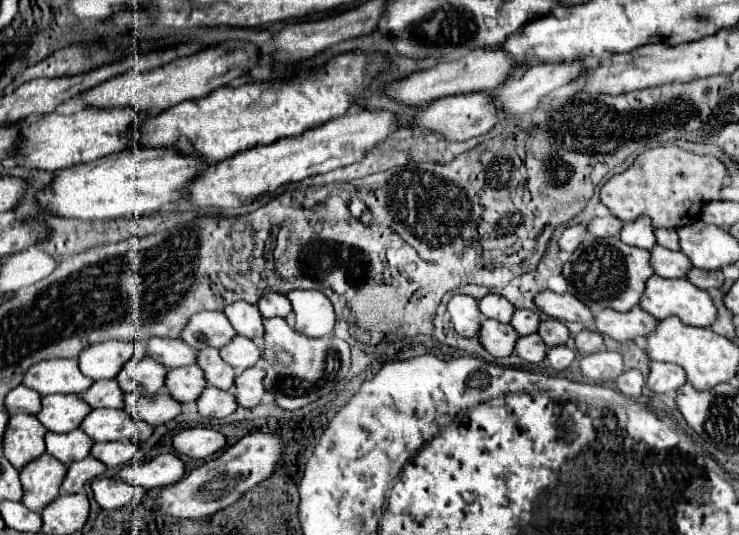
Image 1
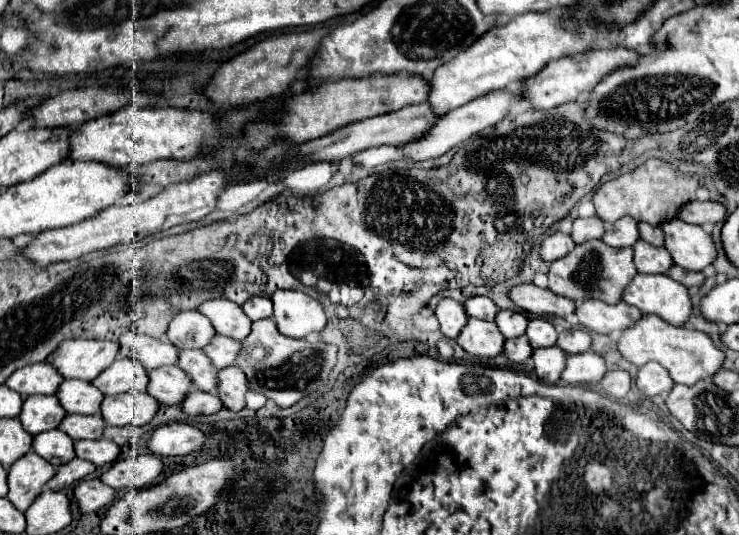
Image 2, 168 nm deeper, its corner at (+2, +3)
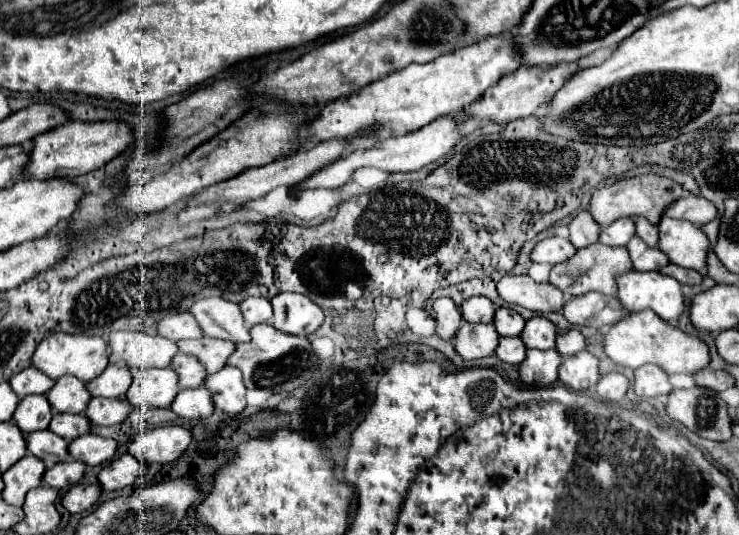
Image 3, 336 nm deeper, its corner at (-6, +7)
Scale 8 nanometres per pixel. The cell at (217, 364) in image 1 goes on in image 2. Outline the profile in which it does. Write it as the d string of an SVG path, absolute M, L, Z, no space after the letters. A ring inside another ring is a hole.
M182 349L178 367L182 367L190 375L192 383L200 391L216 391L216 367L212 365L212 361L208 361L208 355L202 349Z

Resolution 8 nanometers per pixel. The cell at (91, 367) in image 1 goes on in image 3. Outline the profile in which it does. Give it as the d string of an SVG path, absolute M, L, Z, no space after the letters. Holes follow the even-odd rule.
M54 333L50 337L44 337L44 341L40 341L40 345L36 347L36 353L32 355L32 367L46 373L50 379L72 375L86 383L96 379L106 369L106 365L108 365L108 343L102 337L90 335Z

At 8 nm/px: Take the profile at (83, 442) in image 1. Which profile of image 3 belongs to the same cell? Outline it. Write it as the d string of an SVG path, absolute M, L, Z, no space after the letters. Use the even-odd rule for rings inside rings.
M48 429L28 433L26 435L26 449L34 457L42 459L46 467L52 467L58 461L68 457L68 443L66 443L66 439L58 437L56 433L52 433Z

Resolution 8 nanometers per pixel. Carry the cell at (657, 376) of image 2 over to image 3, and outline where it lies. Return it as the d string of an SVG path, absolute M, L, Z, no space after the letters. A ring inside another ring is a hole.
M642 365L634 371L634 393L638 397L656 397L668 395L672 385L668 383L668 375L656 365Z

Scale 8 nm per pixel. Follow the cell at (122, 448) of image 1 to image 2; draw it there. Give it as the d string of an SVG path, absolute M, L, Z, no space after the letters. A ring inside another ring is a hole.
M98 439L98 441L76 441L76 457L94 463L96 467L104 467L114 463L120 455L120 447L114 441Z

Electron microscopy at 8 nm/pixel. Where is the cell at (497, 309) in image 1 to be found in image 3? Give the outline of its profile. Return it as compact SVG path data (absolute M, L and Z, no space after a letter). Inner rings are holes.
M470 297L460 305L460 313L468 323L492 323L494 305L486 297Z

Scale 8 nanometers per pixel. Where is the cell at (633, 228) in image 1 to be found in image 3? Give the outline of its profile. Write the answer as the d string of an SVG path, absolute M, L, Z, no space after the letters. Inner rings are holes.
M622 217L622 219L614 221L612 225L608 225L606 229L602 229L598 241L600 241L602 245L620 247L620 245L626 245L634 235L636 235L634 221L628 219L628 217Z

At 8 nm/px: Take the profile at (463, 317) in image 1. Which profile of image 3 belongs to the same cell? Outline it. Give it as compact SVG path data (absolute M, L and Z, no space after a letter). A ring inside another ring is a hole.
M448 297L436 299L432 305L434 311L434 319L436 319L436 335L442 339L452 339L456 335L456 329L462 323L462 315L460 309L456 307L456 303Z

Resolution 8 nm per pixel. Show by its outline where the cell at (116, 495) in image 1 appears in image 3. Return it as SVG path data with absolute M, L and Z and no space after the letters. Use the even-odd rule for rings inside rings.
M72 485L62 497L62 505L72 515L84 513L94 507L98 495L100 495L100 485Z

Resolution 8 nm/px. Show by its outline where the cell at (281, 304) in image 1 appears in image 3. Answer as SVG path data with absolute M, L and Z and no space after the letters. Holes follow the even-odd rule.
M264 297L244 299L240 303L240 311L242 311L246 327L254 327L258 323L270 323L272 321L272 305Z

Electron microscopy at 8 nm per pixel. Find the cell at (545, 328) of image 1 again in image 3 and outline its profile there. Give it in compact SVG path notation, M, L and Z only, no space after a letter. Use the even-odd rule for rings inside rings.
M532 317L526 321L520 339L524 341L526 349L552 349L556 341L556 327L544 317Z

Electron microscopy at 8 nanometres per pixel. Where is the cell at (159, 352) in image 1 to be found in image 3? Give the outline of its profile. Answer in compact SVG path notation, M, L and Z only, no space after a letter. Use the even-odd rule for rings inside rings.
M116 331L108 335L108 363L124 365L132 371L150 367L168 367L178 347L174 341L160 335L140 331Z

